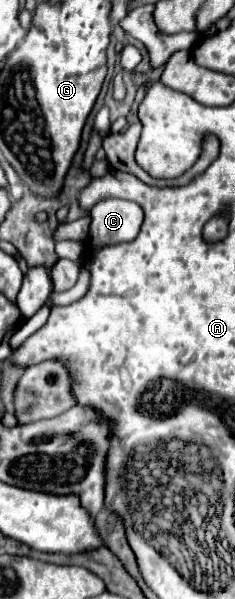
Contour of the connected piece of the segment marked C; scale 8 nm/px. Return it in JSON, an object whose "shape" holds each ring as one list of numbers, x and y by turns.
{"shape":[[104,198,90,210,90,246,130,242,138,236,144,212,134,202]]}

